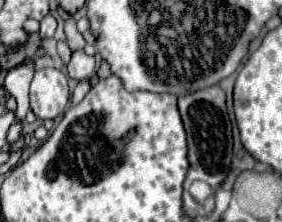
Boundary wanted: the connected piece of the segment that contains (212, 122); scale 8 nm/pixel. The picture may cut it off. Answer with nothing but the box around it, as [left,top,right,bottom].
[178,86,232,190]

